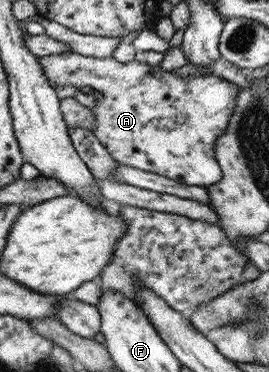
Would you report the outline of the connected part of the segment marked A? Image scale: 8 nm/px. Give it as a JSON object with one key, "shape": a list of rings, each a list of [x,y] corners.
{"shape":[[[68,50],[60,55],[37,57],[36,60],[53,88],[67,85],[77,89],[88,87],[103,95],[89,108],[94,126],[90,130],[116,163],[152,172],[182,185],[207,187],[220,181],[221,171],[215,159],[215,142],[224,133],[241,91],[234,83],[213,74],[192,74],[180,78],[171,71],[162,71],[160,64],[148,65],[136,60],[119,63],[112,56],[96,58]]]}

